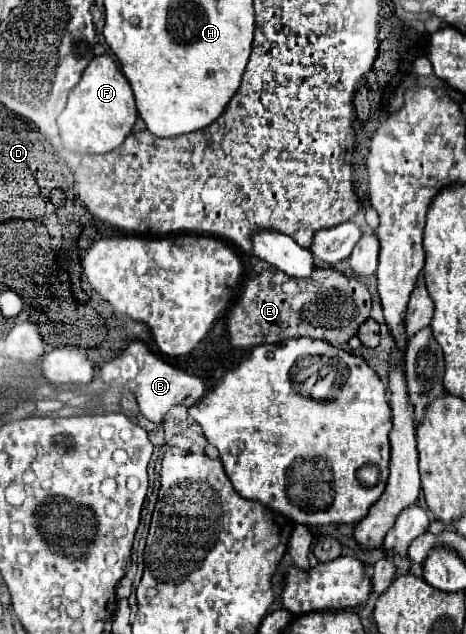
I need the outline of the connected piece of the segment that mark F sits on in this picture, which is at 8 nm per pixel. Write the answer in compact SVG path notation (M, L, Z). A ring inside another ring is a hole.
M96 56L82 74L82 80L72 88L66 108L58 114L56 124L60 132L60 144L66 152L66 162L76 174L84 156L100 156L118 148L132 132L138 118L133 91L112 56Z

